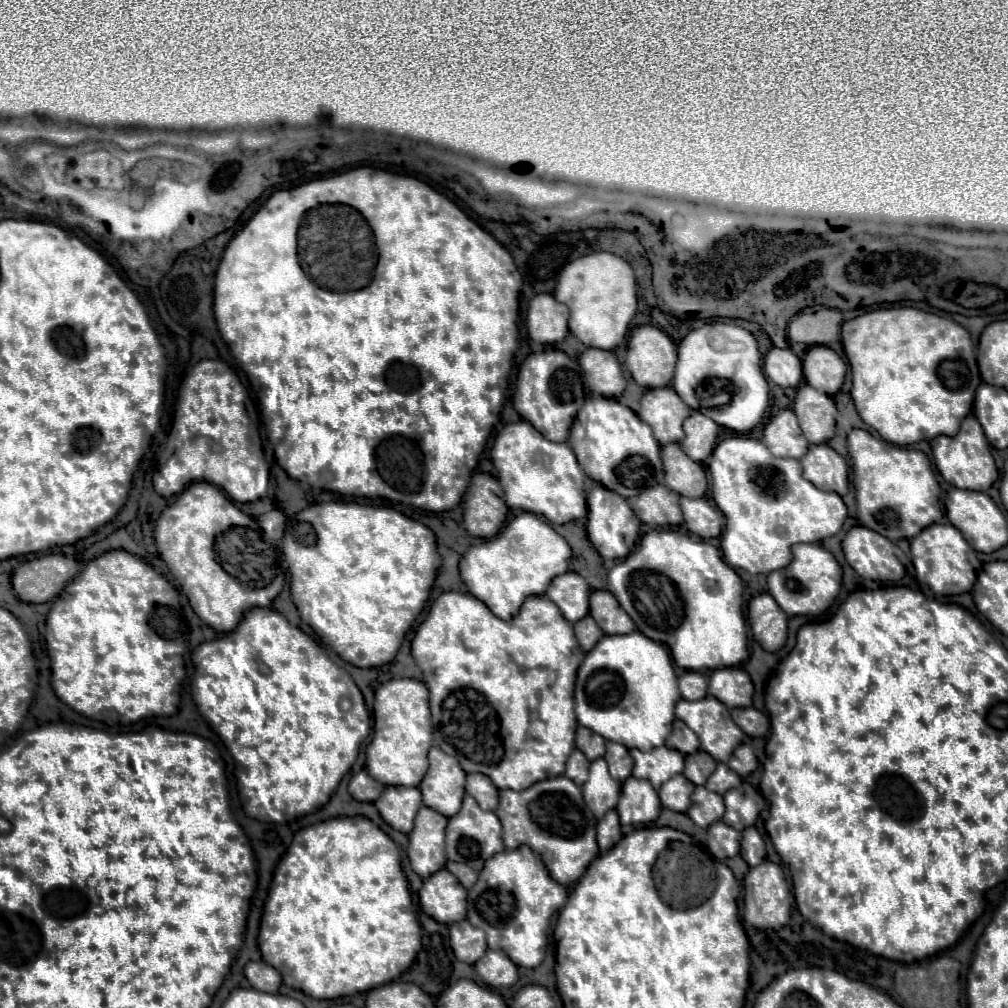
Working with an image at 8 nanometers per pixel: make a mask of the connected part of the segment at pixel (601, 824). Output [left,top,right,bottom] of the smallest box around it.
[596,810,622,854]

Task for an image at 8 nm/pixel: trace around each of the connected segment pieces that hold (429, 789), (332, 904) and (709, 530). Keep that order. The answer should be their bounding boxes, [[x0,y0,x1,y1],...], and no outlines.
[[420,746,466,818],[258,816,421,998],[680,498,722,540]]

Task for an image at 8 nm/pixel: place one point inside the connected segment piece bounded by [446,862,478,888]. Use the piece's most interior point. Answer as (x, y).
(463, 872)

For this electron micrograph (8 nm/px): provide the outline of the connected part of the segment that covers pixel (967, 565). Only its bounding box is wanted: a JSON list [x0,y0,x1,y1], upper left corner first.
[910,524,983,596]

